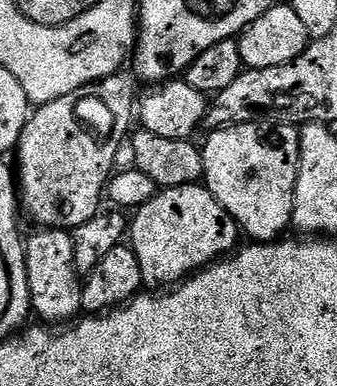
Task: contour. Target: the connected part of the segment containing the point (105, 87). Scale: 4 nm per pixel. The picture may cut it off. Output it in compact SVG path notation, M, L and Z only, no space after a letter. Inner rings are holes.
M122 69L97 83L88 83L77 89L75 95L59 97L55 101L36 108L29 124L23 129L21 142L17 145L16 154L21 155L21 171L19 167L19 203L22 208L29 207L29 215L41 229L72 229L83 225L83 221L91 221L91 217L100 214L101 201L104 202L109 180L117 165L115 161L119 153L121 141L130 134L131 123L135 121L135 112L139 94L139 80L129 69ZM98 95L113 111L115 125L113 134L108 138L99 138L86 127L76 115L78 99Z

